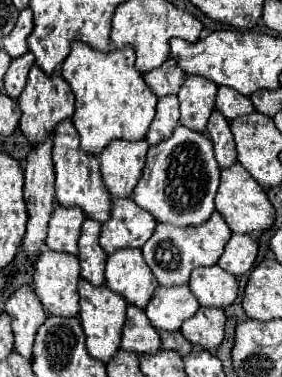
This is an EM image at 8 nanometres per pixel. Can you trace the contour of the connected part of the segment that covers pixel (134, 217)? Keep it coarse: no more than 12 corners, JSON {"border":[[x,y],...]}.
{"border":[[132,199],[112,201],[100,247],[142,249],[154,217]]}

